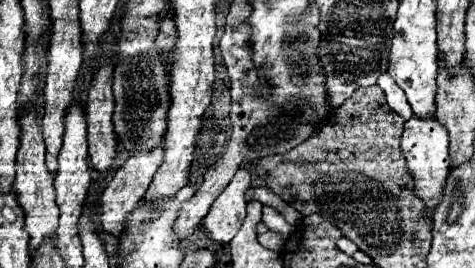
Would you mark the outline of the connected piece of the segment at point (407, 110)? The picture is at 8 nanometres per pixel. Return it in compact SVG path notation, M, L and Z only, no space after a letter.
M383 72L377 80L377 86L385 92L387 96L387 104L391 106L393 112L397 112L399 116L403 116L405 120L411 118L411 106L407 104L407 98L403 96L403 90L395 84L395 80L391 80L391 74L389 72Z

